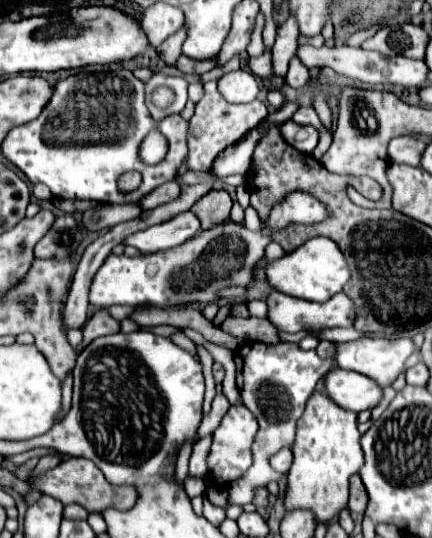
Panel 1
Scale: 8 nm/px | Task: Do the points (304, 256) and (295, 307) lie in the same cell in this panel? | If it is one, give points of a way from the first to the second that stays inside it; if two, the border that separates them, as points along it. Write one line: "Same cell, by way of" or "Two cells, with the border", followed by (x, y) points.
Two cells, with the border (275, 291), (321, 303), (343, 291)

